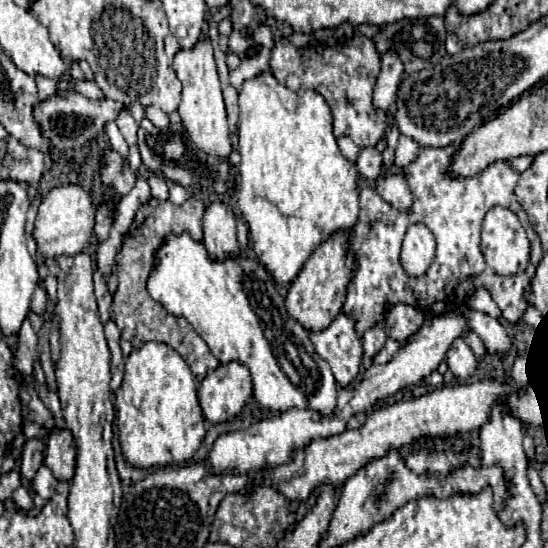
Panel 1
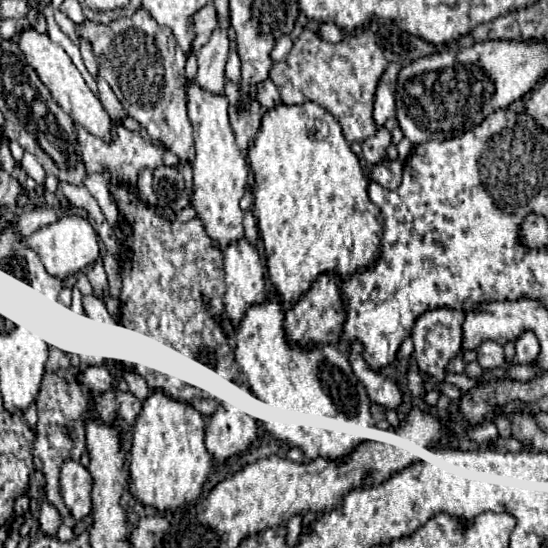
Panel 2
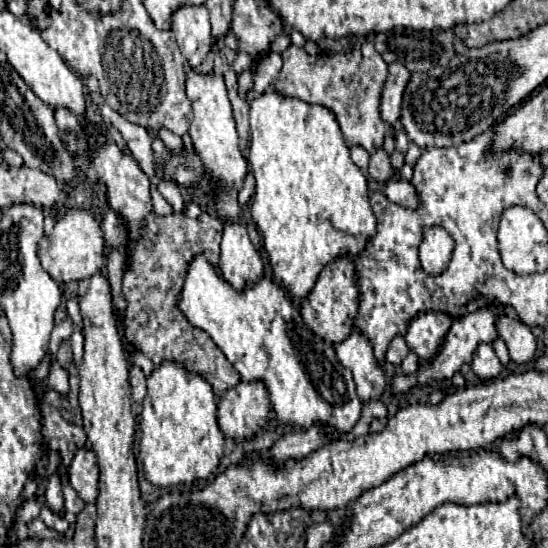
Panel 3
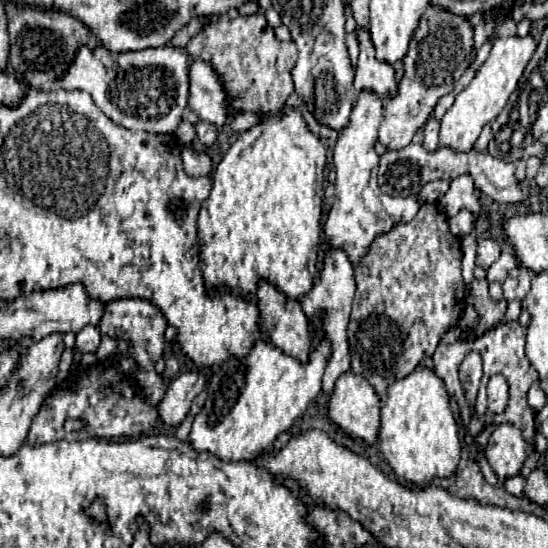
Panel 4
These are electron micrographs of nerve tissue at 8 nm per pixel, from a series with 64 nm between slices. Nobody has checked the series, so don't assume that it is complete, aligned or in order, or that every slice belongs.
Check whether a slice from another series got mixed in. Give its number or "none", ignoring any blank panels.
none

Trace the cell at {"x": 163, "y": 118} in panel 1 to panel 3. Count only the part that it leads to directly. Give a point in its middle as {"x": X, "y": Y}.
{"x": 174, "y": 144}

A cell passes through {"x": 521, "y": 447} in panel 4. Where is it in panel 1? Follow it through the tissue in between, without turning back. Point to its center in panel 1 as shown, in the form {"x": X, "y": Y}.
{"x": 61, "y": 452}

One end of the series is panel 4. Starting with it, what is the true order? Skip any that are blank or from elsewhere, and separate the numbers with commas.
4, 2, 3, 1

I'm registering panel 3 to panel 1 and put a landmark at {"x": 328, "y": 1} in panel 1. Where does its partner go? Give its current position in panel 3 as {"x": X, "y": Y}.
{"x": 335, "y": 7}

